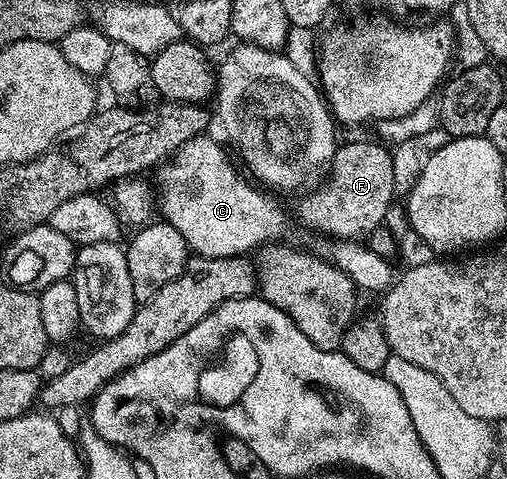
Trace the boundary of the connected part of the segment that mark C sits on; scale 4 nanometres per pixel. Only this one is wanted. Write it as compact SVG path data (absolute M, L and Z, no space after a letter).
M206 133L191 137L179 152L181 167L166 173L161 199L159 195L164 222L179 229L179 237L183 237L194 256L245 257L252 247L288 240L285 238L292 233L293 223L284 207L277 200L268 199L256 182L248 183L211 136Z

